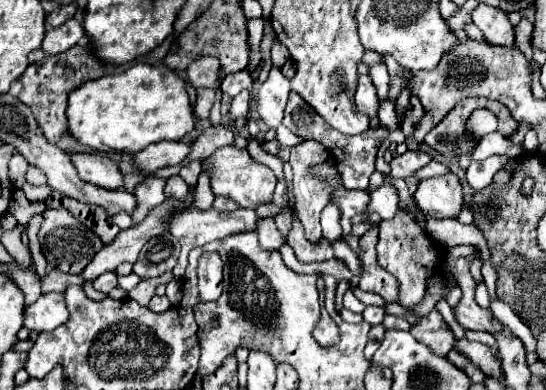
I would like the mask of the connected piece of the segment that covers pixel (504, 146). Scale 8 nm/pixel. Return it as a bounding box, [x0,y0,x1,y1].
[474,132,522,160]

